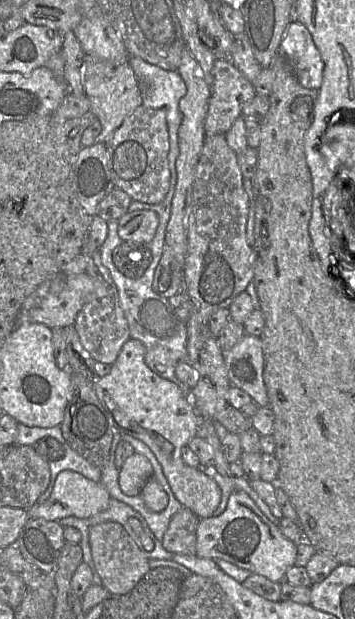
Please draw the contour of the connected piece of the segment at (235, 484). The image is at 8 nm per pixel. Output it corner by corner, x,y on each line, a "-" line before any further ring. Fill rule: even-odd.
213,464
202,467
204,473
212,478
221,490
221,501
213,516
221,515
227,508
227,503
230,495
236,490
242,490
257,504
265,516
274,524
278,526
280,519
275,517
265,501
257,494
257,492
250,486
245,476
241,478
234,478
232,476
222,476
214,467

